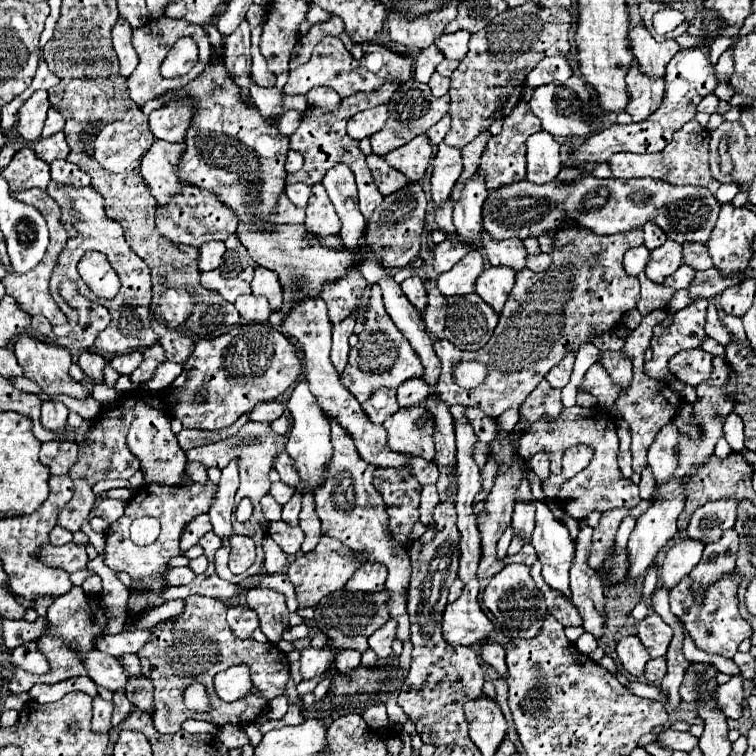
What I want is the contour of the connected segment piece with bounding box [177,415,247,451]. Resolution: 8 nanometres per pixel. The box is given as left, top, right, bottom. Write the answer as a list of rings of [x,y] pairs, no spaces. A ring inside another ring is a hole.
[[[247,415],[239,417],[231,427],[225,427],[225,429],[217,429],[217,431],[199,431],[199,429],[183,429],[177,439],[179,439],[179,445],[183,451],[189,451],[193,447],[199,447],[199,445],[209,445],[209,443],[215,443],[215,441],[221,441],[221,439],[227,439],[231,435],[237,433],[237,429],[241,429],[243,425],[247,423]]]

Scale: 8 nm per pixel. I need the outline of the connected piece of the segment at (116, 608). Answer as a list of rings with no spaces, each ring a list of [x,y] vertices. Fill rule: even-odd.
[[[97,555],[97,559],[89,561],[87,567],[91,571],[95,571],[101,577],[101,581],[103,581],[103,593],[99,595],[99,603],[103,603],[103,609],[107,611],[107,619],[109,619],[107,633],[117,635],[117,633],[123,631],[129,589],[117,579],[117,573],[111,571],[103,563],[103,555]]]

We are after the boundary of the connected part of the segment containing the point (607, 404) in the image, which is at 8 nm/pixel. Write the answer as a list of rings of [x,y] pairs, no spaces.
[[[595,363],[595,365],[585,373],[579,391],[587,391],[587,393],[595,395],[595,397],[599,399],[599,405],[601,405],[603,409],[611,409],[613,403],[615,403],[615,399],[617,399],[617,395],[619,395],[619,391],[617,391],[617,387],[613,385],[611,377],[607,375],[607,371],[605,371],[599,363]]]

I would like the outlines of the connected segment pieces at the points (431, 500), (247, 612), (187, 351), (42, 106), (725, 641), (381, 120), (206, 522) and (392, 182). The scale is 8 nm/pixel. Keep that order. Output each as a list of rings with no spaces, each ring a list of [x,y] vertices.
[[[425,485],[423,491],[421,491],[421,505],[419,505],[419,513],[421,513],[421,523],[429,525],[431,523],[431,517],[433,517],[433,509],[437,507],[439,503],[439,495],[437,495],[437,489],[435,485]]]
[[[229,607],[227,623],[239,639],[249,639],[251,633],[259,627],[259,619],[249,607]]]
[[[153,319],[153,331],[157,331],[157,333],[161,335],[161,341],[159,341],[159,343],[161,343],[163,349],[167,351],[165,357],[167,357],[169,361],[185,363],[185,361],[189,359],[195,343],[193,343],[191,337],[187,337],[187,333],[175,331],[175,329],[167,329],[165,325],[157,323],[155,319]]]
[[[37,91],[19,109],[17,133],[27,143],[35,143],[41,137],[41,129],[43,129],[49,107],[51,105],[49,105],[49,99],[47,99],[47,91]]]
[[[731,571],[731,575],[727,575],[727,579],[719,579],[719,583],[715,583],[715,587],[711,587],[711,591],[703,593],[703,603],[693,601],[691,577],[681,579],[681,583],[671,589],[670,610],[673,615],[683,621],[683,625],[697,649],[701,649],[705,653],[717,653],[717,655],[731,659],[737,653],[737,645],[745,637],[751,637],[751,625],[741,619],[739,609],[737,609],[737,605],[739,605],[737,589],[739,589],[741,581],[743,581],[743,577],[737,575],[735,571]]]
[[[379,105],[379,107],[373,107],[373,109],[367,109],[367,111],[361,111],[357,115],[353,115],[347,123],[347,135],[361,141],[365,137],[371,137],[375,135],[377,131],[383,129],[385,121],[389,117],[389,111],[385,105]]]
[[[207,513],[195,517],[187,524],[185,531],[183,531],[183,535],[181,535],[181,545],[179,545],[181,555],[183,555],[189,547],[197,545],[197,541],[199,541],[205,533],[209,533],[212,529],[213,527]]]
[[[369,155],[367,165],[369,165],[371,173],[373,173],[375,185],[377,185],[381,195],[391,195],[391,193],[407,187],[407,183],[411,183],[405,175],[401,175],[395,169],[391,169],[387,165],[387,161],[383,157],[379,157],[379,155]]]

